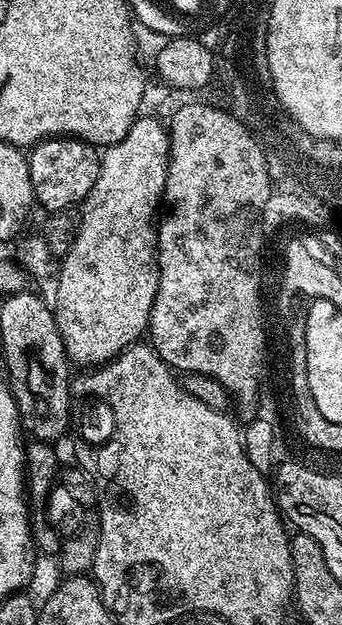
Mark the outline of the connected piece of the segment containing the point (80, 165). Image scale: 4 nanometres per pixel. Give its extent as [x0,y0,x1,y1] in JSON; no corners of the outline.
[27,136,100,212]

